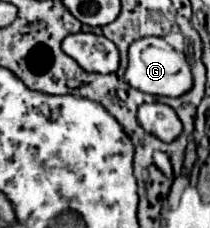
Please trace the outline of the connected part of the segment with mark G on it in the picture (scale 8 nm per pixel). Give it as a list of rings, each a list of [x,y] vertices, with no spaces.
[[[140,38],[132,42],[128,50],[128,68],[126,68],[124,80],[140,92],[170,96],[170,98],[178,98],[186,94],[194,84],[184,52],[176,52],[170,44],[166,44],[164,38]]]

